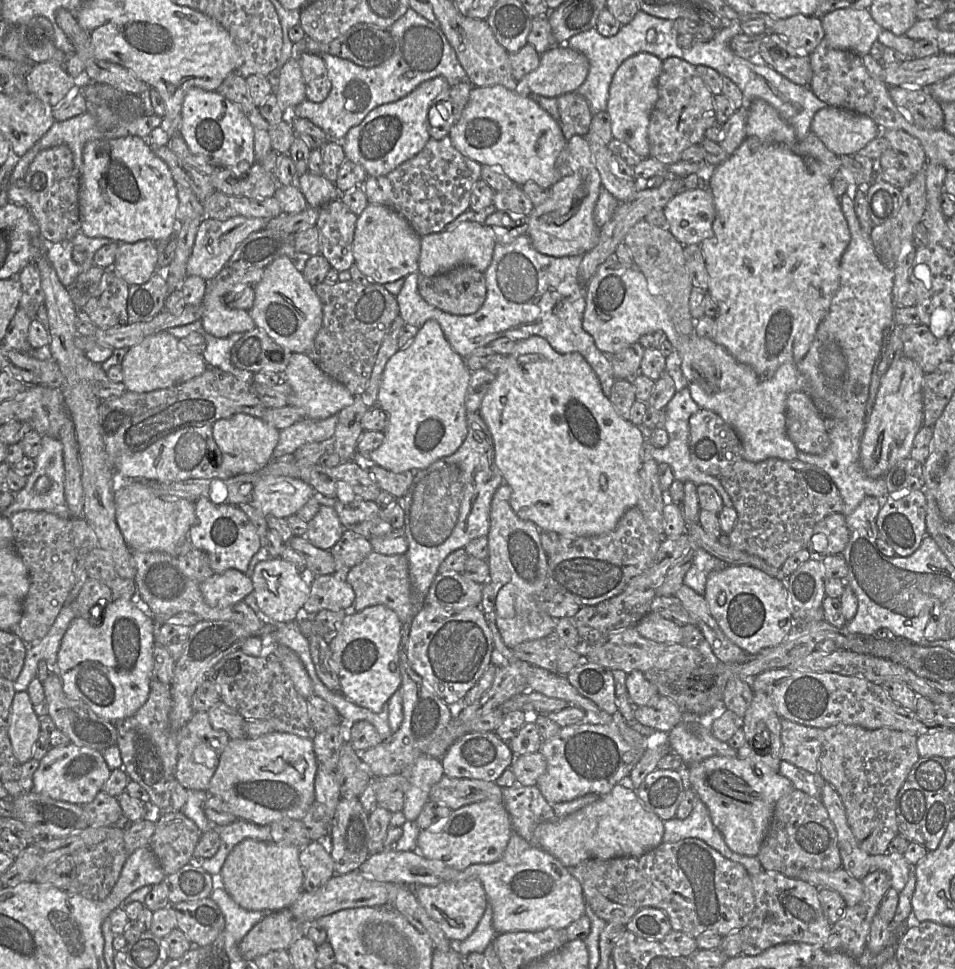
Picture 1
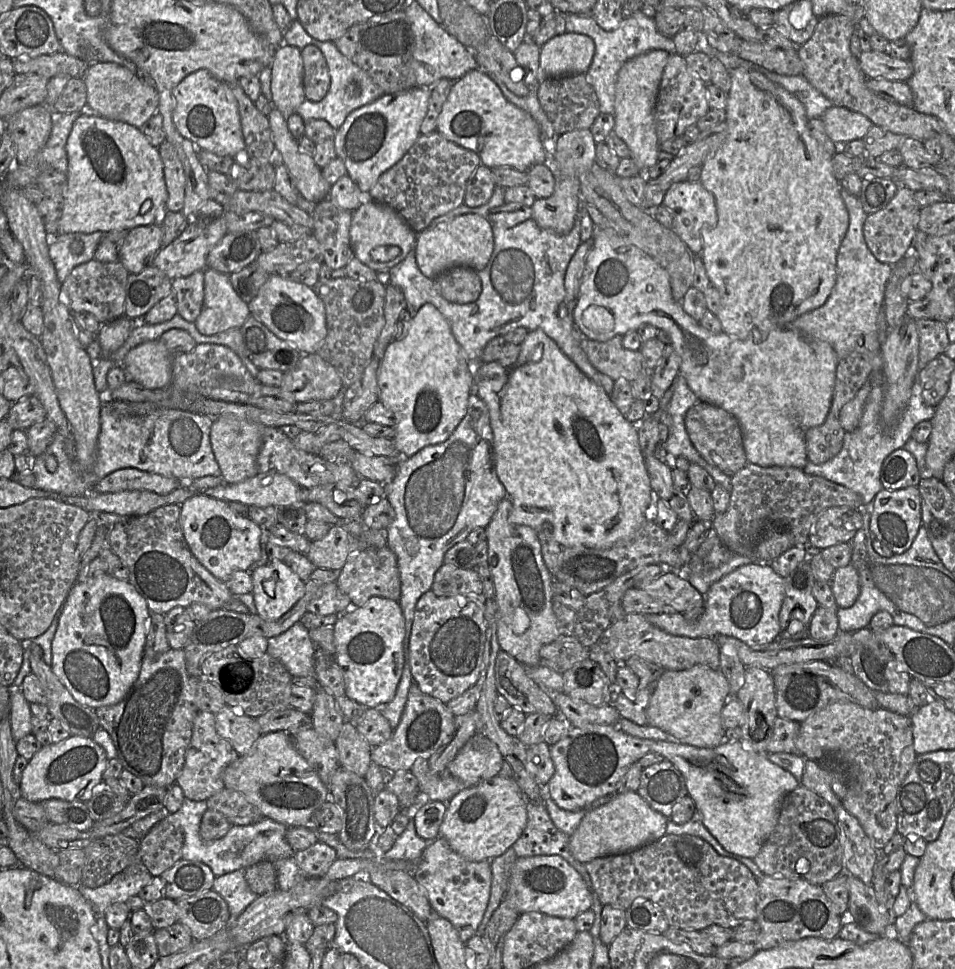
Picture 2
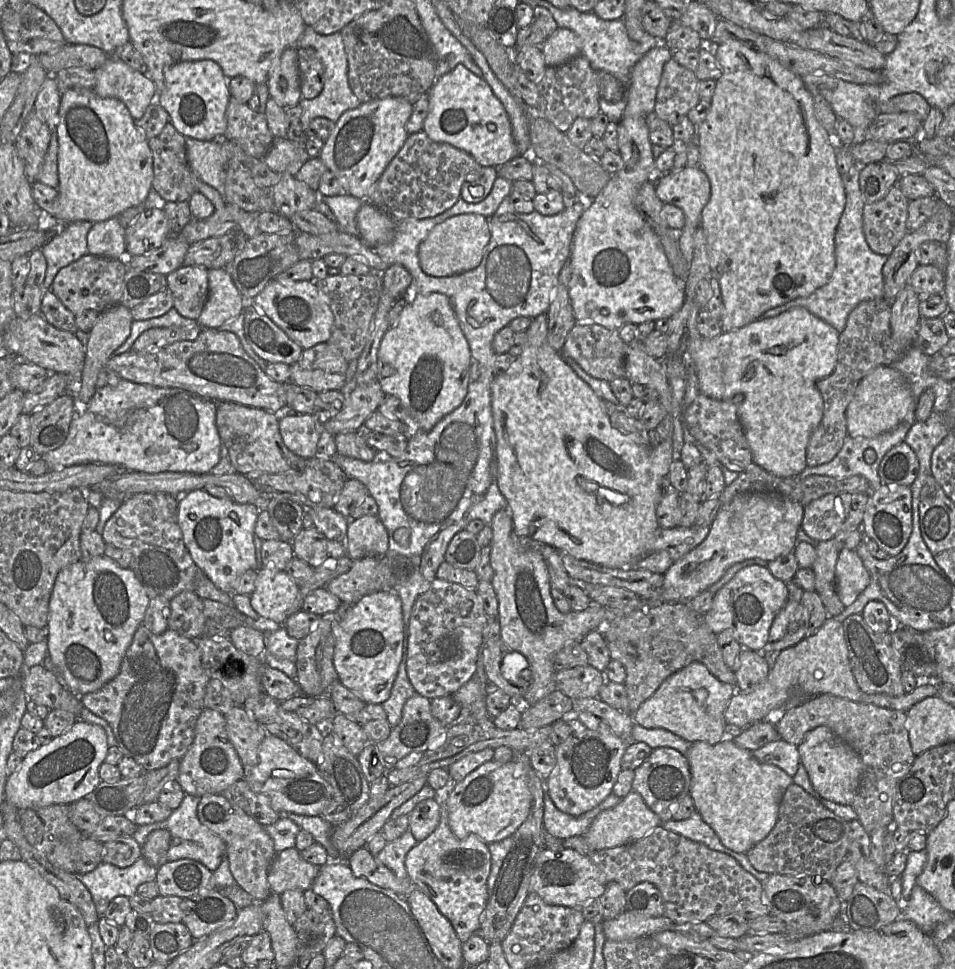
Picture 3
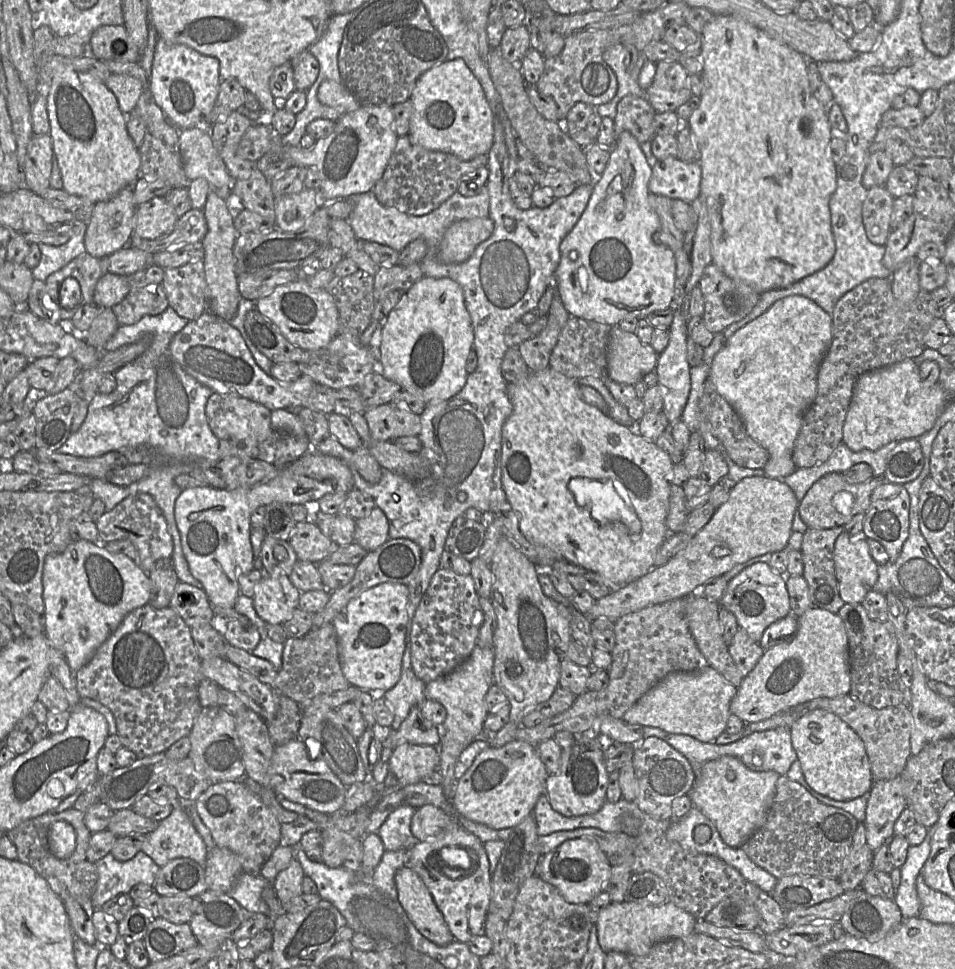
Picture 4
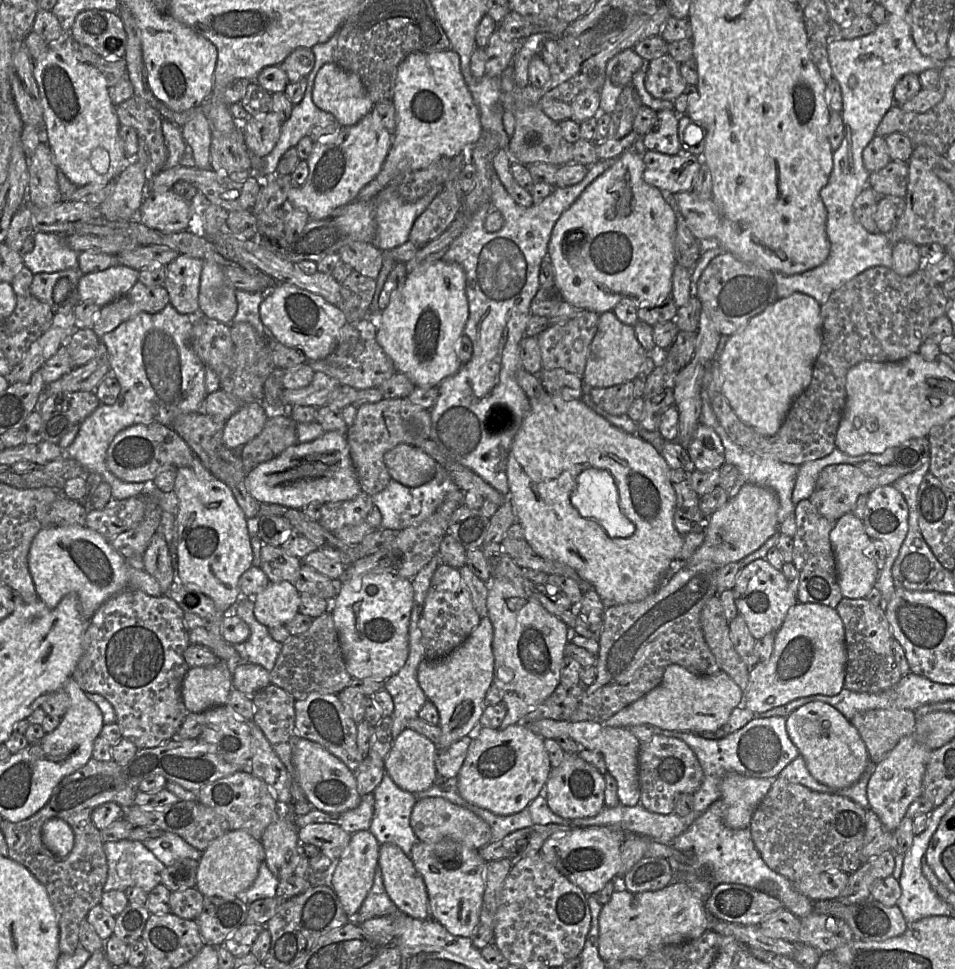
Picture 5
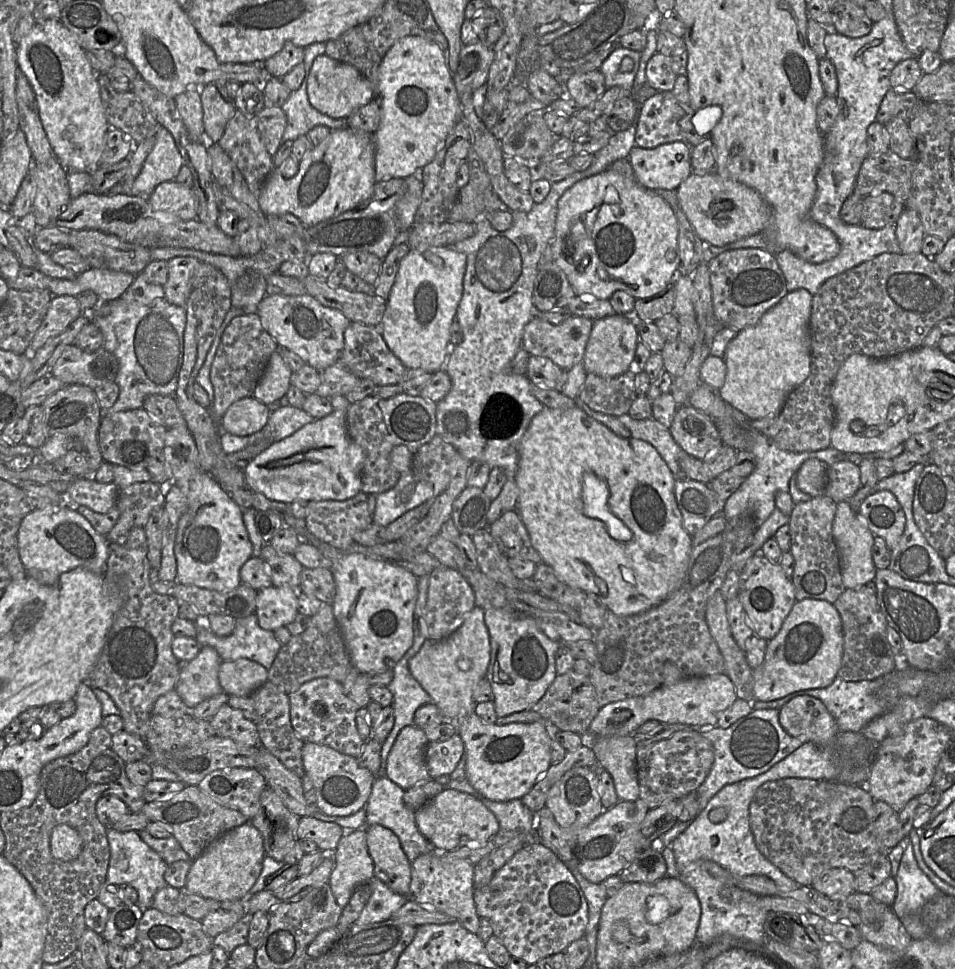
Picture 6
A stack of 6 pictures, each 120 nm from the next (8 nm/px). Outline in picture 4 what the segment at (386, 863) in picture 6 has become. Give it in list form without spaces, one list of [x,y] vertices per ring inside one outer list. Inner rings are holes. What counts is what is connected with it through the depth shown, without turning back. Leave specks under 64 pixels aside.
[[[408,865],[395,874],[398,901],[415,928],[431,942],[445,946],[454,936],[420,876]]]

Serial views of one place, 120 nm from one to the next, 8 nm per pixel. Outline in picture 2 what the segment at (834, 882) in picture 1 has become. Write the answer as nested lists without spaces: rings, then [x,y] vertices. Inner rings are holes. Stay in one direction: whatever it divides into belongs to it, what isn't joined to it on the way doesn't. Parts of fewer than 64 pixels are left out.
[[[851,874],[847,875],[849,889],[848,909],[841,915],[842,924],[856,923],[861,929],[883,934],[897,917],[892,909],[880,906],[872,885],[866,885]]]

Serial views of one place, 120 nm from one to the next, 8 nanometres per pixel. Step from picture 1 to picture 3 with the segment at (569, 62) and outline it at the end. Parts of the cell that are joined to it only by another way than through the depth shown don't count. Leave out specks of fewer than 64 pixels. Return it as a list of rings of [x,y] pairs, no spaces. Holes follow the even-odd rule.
[[[558,28],[541,46],[547,67],[559,66],[581,54],[579,36],[566,28]]]

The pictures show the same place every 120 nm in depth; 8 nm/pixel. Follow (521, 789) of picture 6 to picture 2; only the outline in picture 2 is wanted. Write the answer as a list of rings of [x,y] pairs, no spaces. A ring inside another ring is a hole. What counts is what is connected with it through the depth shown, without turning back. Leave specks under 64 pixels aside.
[[[497,775],[461,790],[447,802],[439,836],[468,861],[491,860],[506,852],[527,824],[527,798],[514,778]]]

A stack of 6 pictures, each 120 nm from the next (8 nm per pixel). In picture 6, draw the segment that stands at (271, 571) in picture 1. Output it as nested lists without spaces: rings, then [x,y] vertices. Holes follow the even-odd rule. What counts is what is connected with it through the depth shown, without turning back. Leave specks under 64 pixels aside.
[[[273,586],[258,590],[255,614],[259,626],[275,631],[291,623],[298,614],[297,588]]]

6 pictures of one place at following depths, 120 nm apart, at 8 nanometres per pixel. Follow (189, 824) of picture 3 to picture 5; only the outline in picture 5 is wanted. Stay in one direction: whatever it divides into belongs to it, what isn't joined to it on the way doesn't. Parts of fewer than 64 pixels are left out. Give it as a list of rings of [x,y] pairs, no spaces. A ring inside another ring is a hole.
[[[164,832],[157,838],[142,842],[165,867],[185,858],[199,862],[202,852],[188,844],[183,838],[171,832]]]

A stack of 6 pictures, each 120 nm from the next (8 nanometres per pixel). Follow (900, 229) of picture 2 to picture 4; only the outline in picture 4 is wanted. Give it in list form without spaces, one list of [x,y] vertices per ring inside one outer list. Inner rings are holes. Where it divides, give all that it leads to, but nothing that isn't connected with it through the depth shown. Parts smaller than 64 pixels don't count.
[[[884,186],[867,190],[862,205],[863,224],[868,239],[876,245],[886,245],[891,232],[890,219],[894,197]]]

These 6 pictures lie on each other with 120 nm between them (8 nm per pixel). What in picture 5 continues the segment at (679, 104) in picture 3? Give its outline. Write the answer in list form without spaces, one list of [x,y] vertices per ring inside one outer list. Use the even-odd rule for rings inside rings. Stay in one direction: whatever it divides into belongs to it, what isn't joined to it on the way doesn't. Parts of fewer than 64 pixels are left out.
[[[669,55],[649,62],[645,88],[654,98],[674,103],[687,86],[680,73],[680,64]]]

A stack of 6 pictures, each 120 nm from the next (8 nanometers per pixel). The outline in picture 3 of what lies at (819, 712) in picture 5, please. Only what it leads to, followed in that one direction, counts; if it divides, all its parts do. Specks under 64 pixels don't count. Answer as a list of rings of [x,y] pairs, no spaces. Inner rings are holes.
[[[818,726],[811,730],[797,747],[800,762],[806,768],[814,789],[825,799],[852,805],[863,774],[860,755],[827,726]]]

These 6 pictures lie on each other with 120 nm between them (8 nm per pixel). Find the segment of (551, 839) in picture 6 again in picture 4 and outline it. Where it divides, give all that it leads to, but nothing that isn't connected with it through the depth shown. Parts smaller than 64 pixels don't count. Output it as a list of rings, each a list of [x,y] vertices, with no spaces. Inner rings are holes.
[[[576,838],[566,840],[559,847],[542,856],[536,874],[555,887],[566,901],[574,904],[588,904],[604,891],[610,879],[611,870],[608,856],[595,842]]]

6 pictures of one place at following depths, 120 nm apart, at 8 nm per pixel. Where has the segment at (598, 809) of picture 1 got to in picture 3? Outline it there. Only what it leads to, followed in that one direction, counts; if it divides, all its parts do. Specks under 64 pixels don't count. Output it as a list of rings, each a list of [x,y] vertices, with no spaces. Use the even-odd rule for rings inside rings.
[[[632,790],[616,806],[601,812],[583,836],[591,850],[603,850],[640,840],[659,825],[662,825],[659,816],[650,810],[640,794]]]

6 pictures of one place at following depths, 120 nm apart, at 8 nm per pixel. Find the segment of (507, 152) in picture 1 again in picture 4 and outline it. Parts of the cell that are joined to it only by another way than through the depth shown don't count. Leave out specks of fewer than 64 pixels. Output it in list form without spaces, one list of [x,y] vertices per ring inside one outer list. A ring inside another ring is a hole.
[[[462,58],[446,60],[423,73],[416,82],[410,100],[413,112],[408,137],[413,144],[432,151],[450,153],[462,160],[488,155],[494,142],[494,113],[480,82]]]

